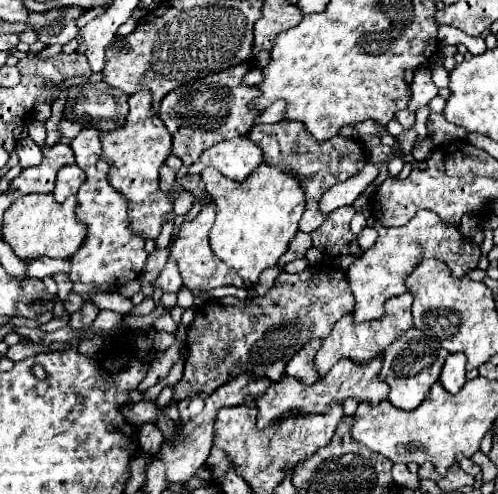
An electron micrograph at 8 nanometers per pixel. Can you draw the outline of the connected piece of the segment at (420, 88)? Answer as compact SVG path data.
M418 69L414 73L414 81L412 81L412 99L408 103L410 111L418 111L420 107L424 107L432 97L438 95L438 87L432 83L430 77L430 69Z

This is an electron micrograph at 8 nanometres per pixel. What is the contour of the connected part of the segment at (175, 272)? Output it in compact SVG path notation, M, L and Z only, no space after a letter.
M168 259L164 271L162 271L160 277L156 279L156 287L162 287L164 291L178 291L178 289L182 287L180 269L176 267L176 263L172 263L172 259Z

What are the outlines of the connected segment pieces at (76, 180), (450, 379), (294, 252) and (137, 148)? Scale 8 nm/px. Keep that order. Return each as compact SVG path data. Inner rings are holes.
M74 163L74 165L64 165L58 171L58 179L56 179L56 189L54 189L54 197L58 201L64 201L66 197L74 195L78 191L78 187L82 185L82 181L86 179L84 171Z
M448 355L442 375L440 375L440 383L444 385L446 391L450 393L458 393L462 389L462 385L466 383L466 359L464 355Z
M298 231L298 233L296 233L296 237L292 239L292 243L290 243L288 251L282 255L280 265L288 263L288 259L298 259L298 257L304 257L306 249L310 247L310 243L312 243L312 241L310 241L310 235L308 235L308 233L304 233L304 231Z
M146 87L134 93L128 99L128 103L130 103L130 113L126 117L126 123L112 133L100 135L102 159L108 161L110 165L108 179L112 187L124 193L130 201L128 217L132 221L132 229L136 233L142 233L144 237L156 239L162 231L162 225L166 223L166 215L172 213L172 199L158 185L160 183L158 171L172 153L172 139L162 119L154 113L152 93Z

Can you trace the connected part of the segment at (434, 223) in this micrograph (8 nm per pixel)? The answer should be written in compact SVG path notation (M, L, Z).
M420 209L406 225L402 227L380 227L380 223L374 225L378 231L378 241L374 247L364 251L364 255L348 267L348 281L356 299L354 307L354 319L356 323L372 321L384 315L384 301L406 293L404 279L414 271L414 267L426 259L426 257L438 257L442 259L454 275L468 275L472 269L478 269L478 261L482 257L482 251L466 241L458 227L452 227L452 223L444 223L436 213L428 209Z

